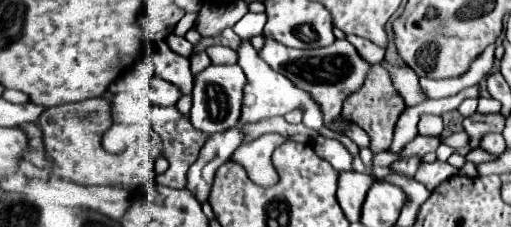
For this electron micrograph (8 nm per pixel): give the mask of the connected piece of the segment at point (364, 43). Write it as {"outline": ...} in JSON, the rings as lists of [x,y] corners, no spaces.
{"outline":[[[350,34],[350,36],[348,36],[348,42],[354,44],[354,46],[358,48],[360,56],[362,56],[364,60],[368,60],[368,62],[380,62],[380,60],[384,58],[384,48],[380,48],[378,44],[372,44],[372,42],[366,40],[366,38],[360,38],[360,36]]]}

